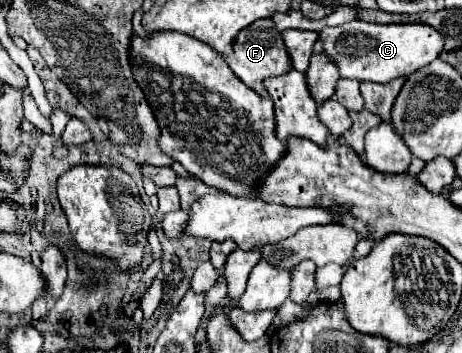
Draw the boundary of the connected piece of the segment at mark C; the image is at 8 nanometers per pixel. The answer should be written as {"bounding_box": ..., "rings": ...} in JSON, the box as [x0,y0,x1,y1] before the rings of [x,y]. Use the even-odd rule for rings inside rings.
{"bounding_box":[320,20,444,84],"rings":[[[364,20],[346,22],[334,28],[326,26],[320,30],[320,42],[324,54],[338,66],[340,76],[378,84],[416,72],[436,60],[444,46],[440,32],[426,24],[372,24]]]}

